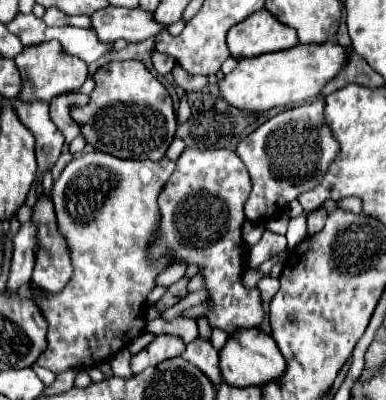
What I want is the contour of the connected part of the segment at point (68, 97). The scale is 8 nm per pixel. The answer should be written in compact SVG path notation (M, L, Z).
M78 92L60 94L50 102L50 118L58 126L58 130L66 136L68 144L80 134L78 122L74 122L70 116L70 108L84 106L86 102L88 102L88 94L78 94Z

